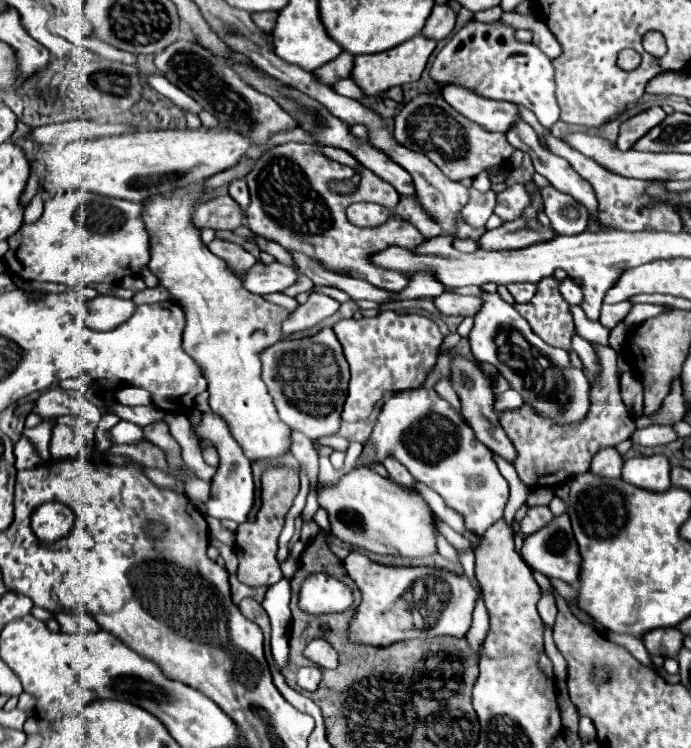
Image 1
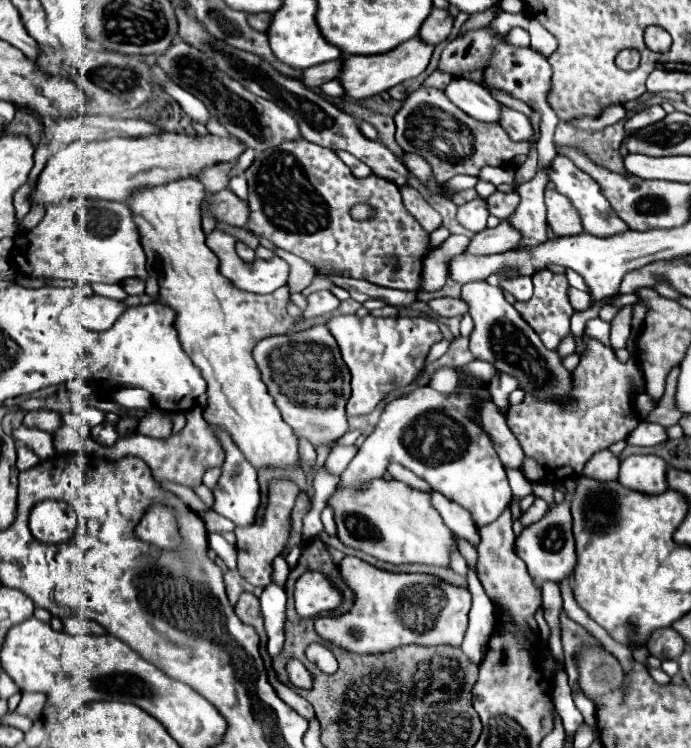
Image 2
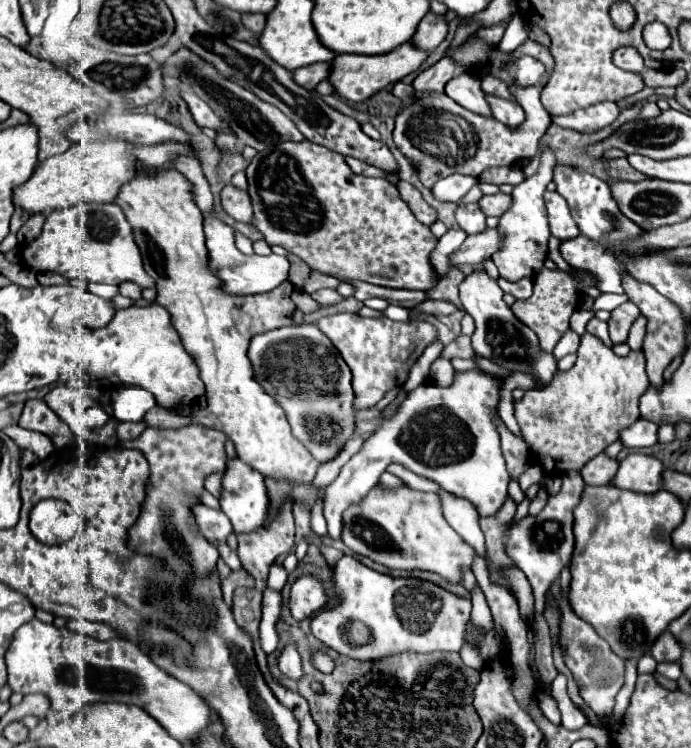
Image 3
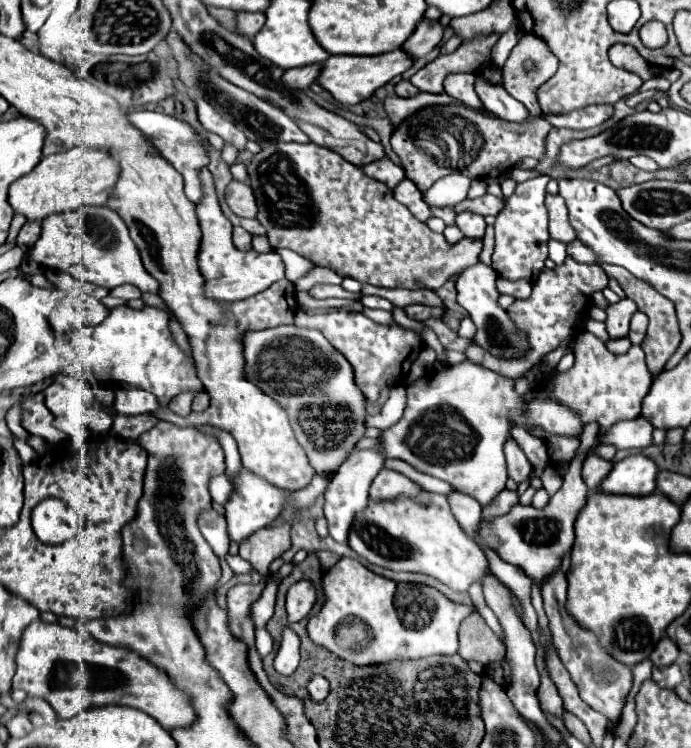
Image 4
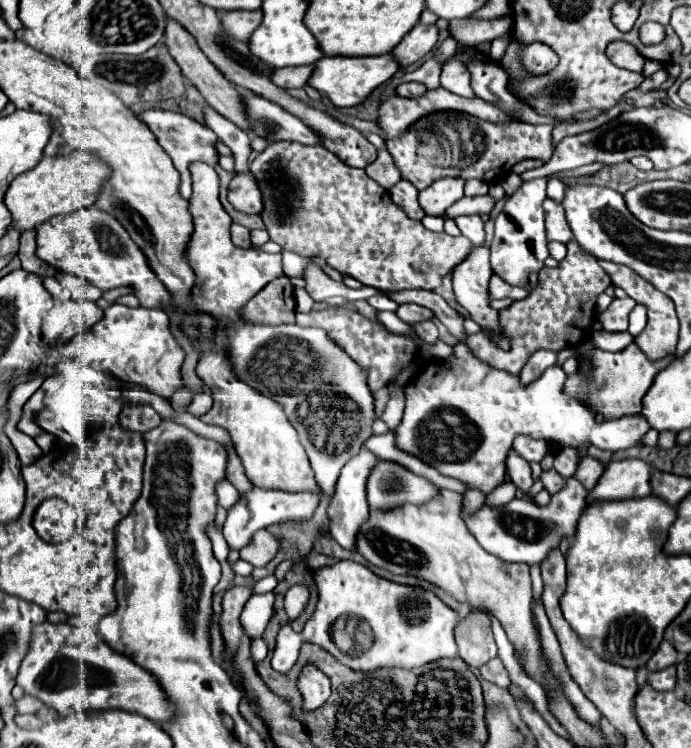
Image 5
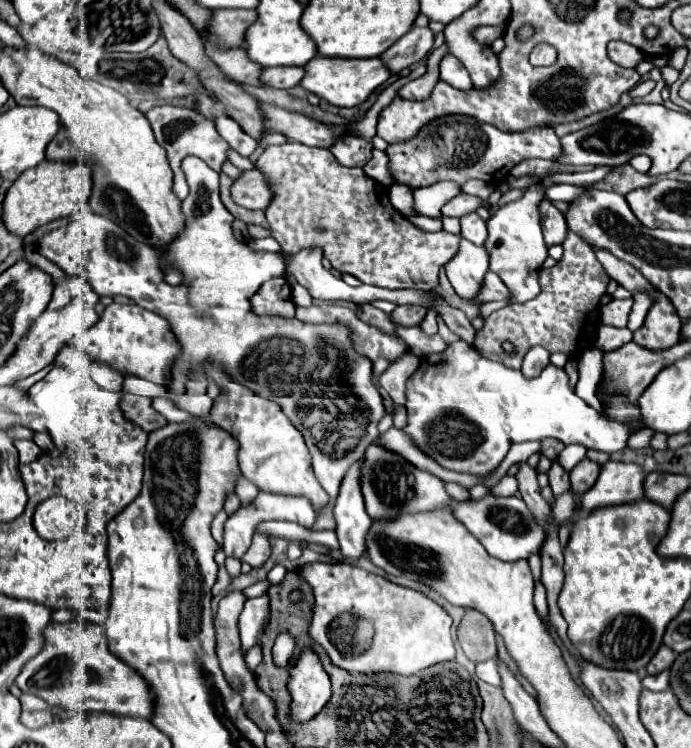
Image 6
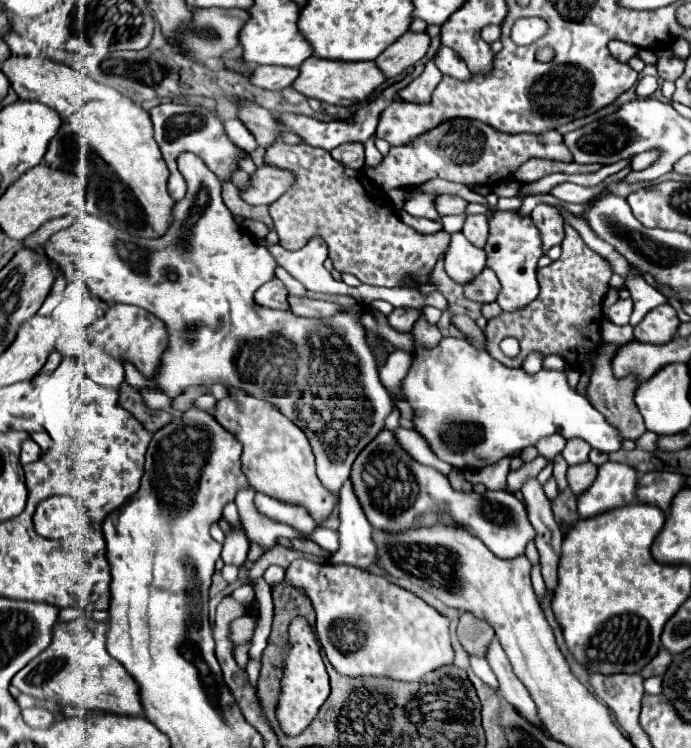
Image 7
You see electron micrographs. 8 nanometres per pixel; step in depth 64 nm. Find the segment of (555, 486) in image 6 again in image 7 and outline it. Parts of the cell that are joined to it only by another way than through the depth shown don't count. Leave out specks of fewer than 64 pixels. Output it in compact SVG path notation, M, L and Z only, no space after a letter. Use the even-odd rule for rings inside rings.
M558 454L554 460L552 460L552 466L554 466L554 480L558 484L558 492L564 492L562 488L568 486L568 480L566 480L566 468L568 464L564 462L564 458Z

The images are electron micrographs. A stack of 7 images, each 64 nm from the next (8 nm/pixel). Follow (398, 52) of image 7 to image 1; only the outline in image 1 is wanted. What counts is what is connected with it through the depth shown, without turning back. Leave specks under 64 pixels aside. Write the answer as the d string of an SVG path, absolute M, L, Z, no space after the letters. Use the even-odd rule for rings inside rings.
M436 4L426 20L426 26L422 28L422 36L432 40L442 40L454 30L454 22L456 22L456 12L448 4L442 6Z

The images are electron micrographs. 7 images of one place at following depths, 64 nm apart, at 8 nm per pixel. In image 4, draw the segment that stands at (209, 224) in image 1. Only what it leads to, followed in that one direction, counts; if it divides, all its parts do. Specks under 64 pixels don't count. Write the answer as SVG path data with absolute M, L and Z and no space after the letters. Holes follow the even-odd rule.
M232 180L226 186L226 204L240 218L256 218L256 198L248 184Z

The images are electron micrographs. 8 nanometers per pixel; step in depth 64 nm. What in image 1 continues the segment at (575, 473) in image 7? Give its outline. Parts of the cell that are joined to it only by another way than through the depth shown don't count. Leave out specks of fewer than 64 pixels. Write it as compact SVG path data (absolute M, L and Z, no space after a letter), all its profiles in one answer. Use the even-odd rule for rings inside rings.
M604 448L594 456L590 472L596 472L598 476L608 476L608 478L620 478L622 464L624 460L616 448Z

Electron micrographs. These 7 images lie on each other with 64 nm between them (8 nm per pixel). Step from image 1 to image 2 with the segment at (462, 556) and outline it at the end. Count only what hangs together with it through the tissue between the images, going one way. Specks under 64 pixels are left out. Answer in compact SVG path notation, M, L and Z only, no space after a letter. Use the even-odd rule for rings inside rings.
M469 567L468 590L472 592L472 610L470 610L470 624L462 642L462 650L468 652L468 658L474 664L480 664L486 648L488 648L488 638L494 630L496 624L496 616L494 616L494 606L490 602L490 598L486 596L476 572Z

